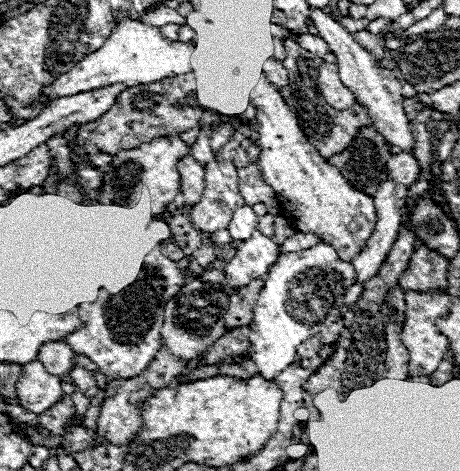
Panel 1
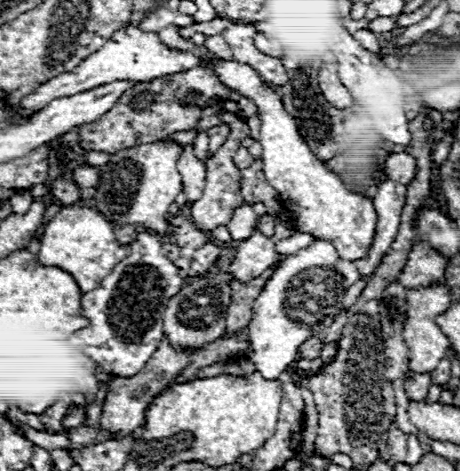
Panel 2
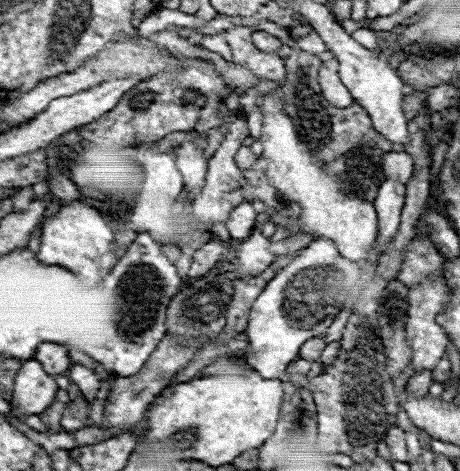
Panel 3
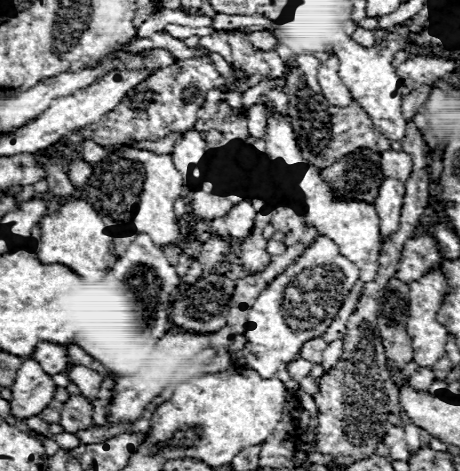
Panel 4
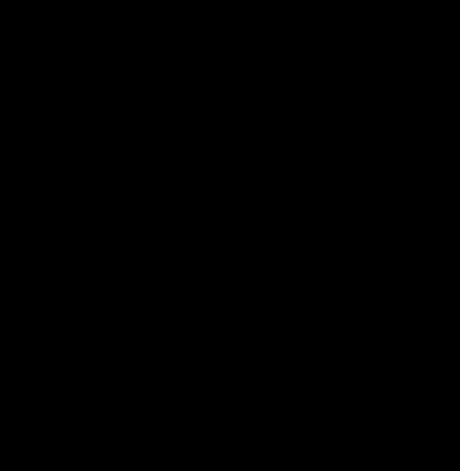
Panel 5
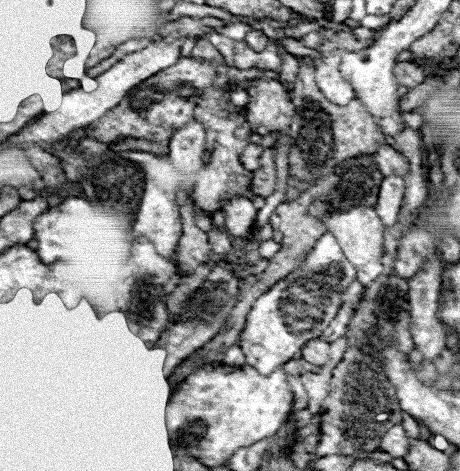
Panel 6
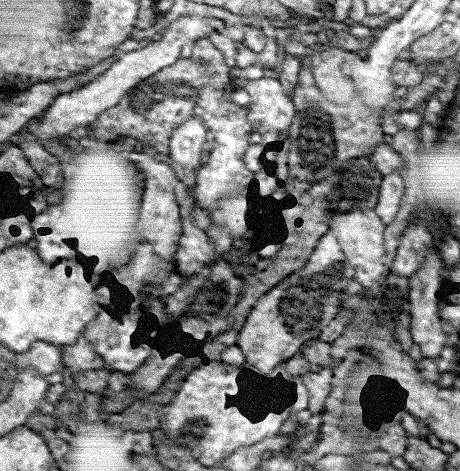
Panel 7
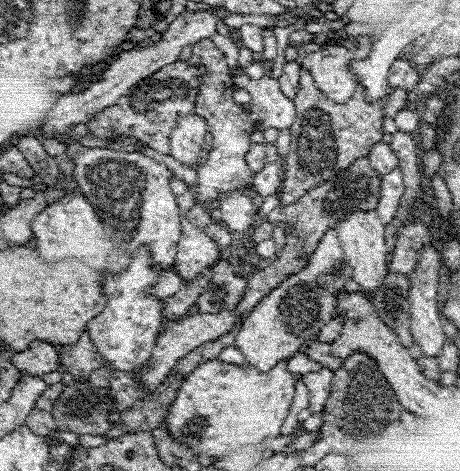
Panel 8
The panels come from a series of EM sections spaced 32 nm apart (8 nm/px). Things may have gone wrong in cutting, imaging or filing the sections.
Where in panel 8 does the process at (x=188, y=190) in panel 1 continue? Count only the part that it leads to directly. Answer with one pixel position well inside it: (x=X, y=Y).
(x=187, y=142)

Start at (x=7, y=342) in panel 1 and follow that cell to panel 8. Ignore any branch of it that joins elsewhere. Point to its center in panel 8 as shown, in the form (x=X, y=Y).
(x=25, y=300)

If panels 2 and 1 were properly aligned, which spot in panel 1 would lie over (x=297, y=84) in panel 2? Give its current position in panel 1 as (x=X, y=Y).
(x=297, y=84)

